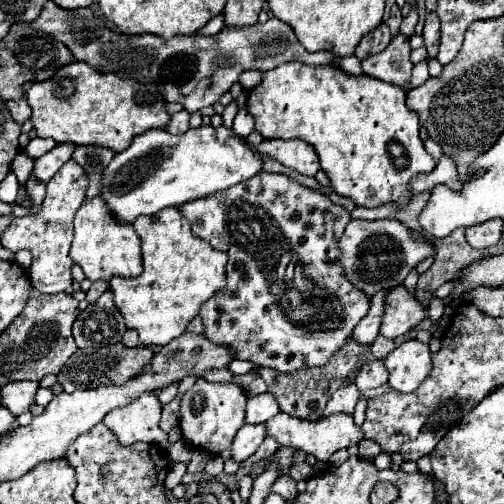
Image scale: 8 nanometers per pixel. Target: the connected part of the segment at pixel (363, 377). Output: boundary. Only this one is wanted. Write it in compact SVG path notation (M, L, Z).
M378 359L378 361L370 361L366 363L358 375L356 375L356 387L360 391L366 391L366 389L374 389L374 387L380 387L388 381L388 369L384 367L384 363Z

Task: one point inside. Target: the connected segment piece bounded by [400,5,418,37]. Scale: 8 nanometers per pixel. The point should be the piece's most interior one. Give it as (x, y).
(408, 27)

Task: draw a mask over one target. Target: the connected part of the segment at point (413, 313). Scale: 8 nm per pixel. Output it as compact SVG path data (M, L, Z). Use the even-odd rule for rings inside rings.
M398 285L386 297L386 311L382 317L380 333L388 339L396 339L420 325L424 317L426 311L422 303L404 285Z

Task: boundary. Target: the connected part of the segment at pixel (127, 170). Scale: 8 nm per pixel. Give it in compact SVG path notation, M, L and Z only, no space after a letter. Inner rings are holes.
M200 125L188 129L184 135L170 135L164 129L152 129L136 135L132 145L112 159L104 169L102 199L108 203L112 215L122 223L134 223L140 215L156 215L164 207L184 205L192 199L226 191L262 171L262 159L248 147L246 139L232 133L228 127ZM162 153L164 159L154 161Z

